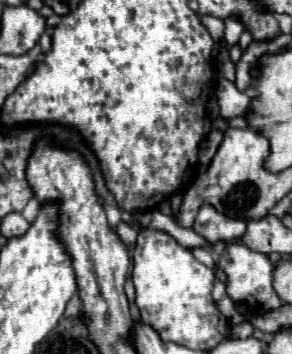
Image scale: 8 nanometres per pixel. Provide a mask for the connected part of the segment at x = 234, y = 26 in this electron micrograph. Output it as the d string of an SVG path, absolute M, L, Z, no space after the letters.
M232 16L225 21L224 39L226 41L228 49L238 43L239 38L244 30L244 26L239 18Z

